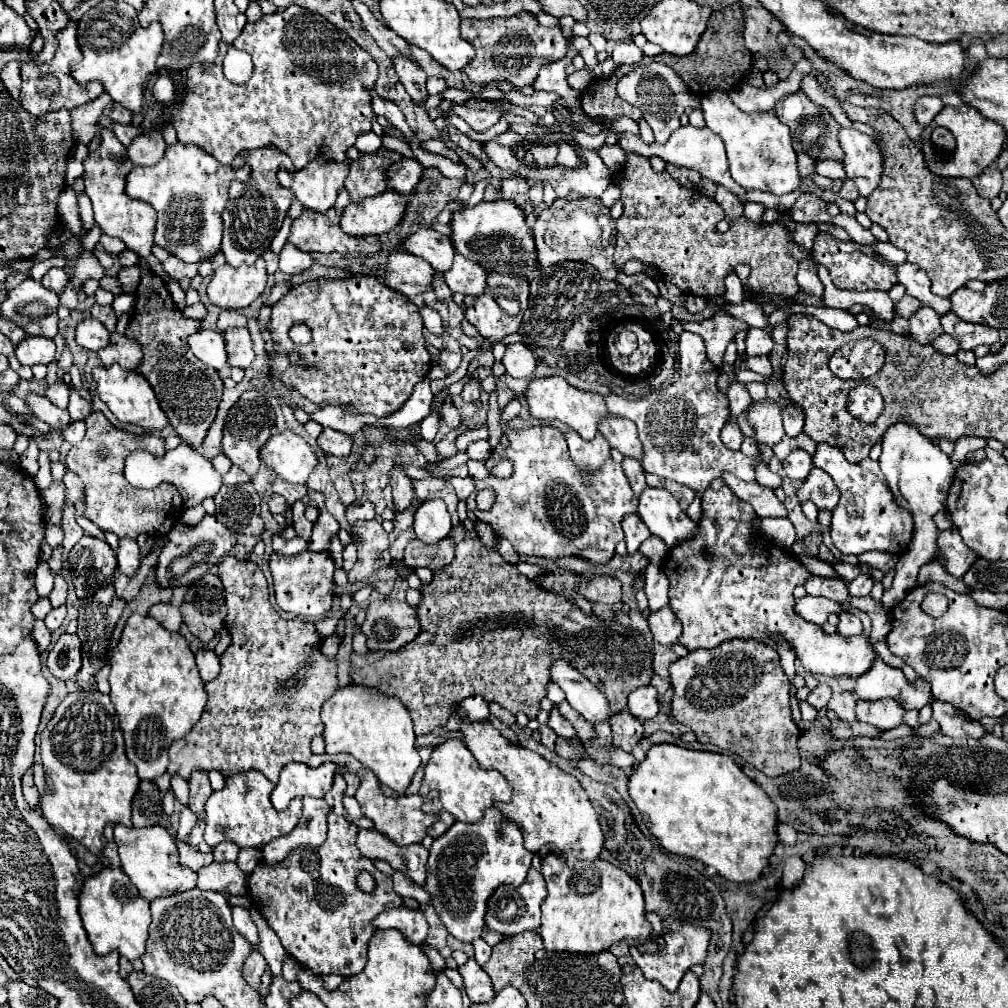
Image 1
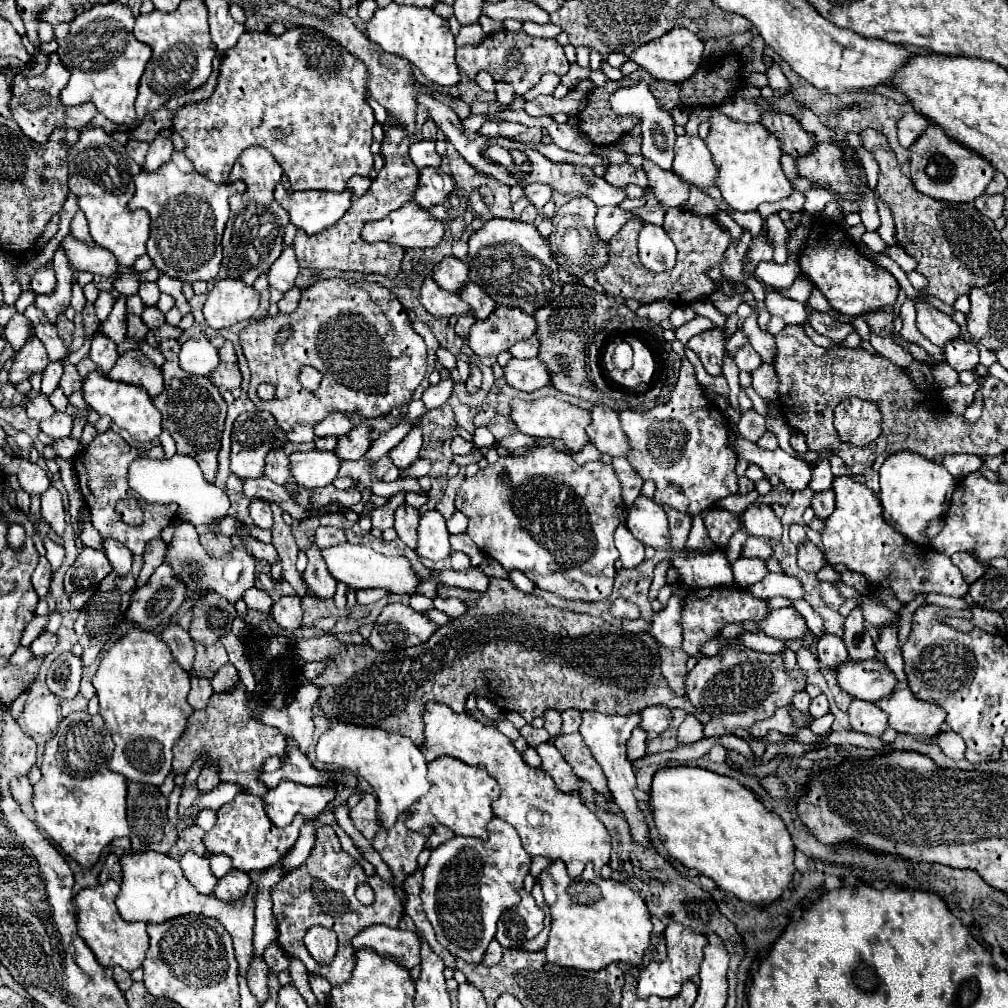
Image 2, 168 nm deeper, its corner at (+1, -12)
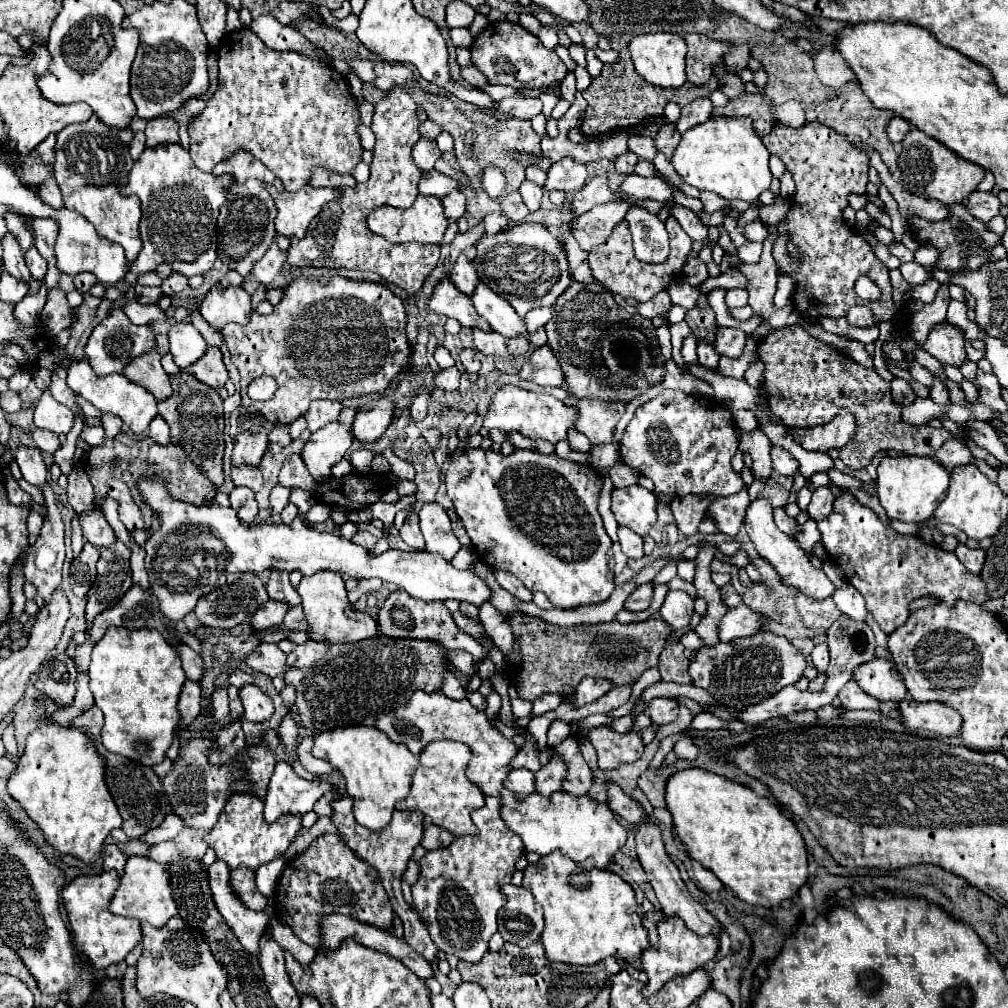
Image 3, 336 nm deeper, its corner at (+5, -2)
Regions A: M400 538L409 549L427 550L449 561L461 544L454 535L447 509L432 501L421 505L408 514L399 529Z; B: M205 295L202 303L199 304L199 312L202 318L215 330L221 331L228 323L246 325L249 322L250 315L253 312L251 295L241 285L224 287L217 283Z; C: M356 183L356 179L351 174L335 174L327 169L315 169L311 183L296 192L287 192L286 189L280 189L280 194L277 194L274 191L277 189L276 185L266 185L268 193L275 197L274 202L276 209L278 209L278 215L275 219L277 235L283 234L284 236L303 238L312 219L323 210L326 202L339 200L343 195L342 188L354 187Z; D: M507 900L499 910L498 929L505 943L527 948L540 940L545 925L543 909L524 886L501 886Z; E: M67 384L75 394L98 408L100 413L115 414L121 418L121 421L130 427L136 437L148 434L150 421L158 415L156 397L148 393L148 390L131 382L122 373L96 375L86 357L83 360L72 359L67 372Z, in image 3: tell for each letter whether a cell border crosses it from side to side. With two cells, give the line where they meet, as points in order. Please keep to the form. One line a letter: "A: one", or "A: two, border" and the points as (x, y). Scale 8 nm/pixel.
A: two, border (418, 508), (418, 526), (425, 548)
B: one
C: two, border (310, 184), (315, 186), (338, 186), (341, 188)
D: one
E: one

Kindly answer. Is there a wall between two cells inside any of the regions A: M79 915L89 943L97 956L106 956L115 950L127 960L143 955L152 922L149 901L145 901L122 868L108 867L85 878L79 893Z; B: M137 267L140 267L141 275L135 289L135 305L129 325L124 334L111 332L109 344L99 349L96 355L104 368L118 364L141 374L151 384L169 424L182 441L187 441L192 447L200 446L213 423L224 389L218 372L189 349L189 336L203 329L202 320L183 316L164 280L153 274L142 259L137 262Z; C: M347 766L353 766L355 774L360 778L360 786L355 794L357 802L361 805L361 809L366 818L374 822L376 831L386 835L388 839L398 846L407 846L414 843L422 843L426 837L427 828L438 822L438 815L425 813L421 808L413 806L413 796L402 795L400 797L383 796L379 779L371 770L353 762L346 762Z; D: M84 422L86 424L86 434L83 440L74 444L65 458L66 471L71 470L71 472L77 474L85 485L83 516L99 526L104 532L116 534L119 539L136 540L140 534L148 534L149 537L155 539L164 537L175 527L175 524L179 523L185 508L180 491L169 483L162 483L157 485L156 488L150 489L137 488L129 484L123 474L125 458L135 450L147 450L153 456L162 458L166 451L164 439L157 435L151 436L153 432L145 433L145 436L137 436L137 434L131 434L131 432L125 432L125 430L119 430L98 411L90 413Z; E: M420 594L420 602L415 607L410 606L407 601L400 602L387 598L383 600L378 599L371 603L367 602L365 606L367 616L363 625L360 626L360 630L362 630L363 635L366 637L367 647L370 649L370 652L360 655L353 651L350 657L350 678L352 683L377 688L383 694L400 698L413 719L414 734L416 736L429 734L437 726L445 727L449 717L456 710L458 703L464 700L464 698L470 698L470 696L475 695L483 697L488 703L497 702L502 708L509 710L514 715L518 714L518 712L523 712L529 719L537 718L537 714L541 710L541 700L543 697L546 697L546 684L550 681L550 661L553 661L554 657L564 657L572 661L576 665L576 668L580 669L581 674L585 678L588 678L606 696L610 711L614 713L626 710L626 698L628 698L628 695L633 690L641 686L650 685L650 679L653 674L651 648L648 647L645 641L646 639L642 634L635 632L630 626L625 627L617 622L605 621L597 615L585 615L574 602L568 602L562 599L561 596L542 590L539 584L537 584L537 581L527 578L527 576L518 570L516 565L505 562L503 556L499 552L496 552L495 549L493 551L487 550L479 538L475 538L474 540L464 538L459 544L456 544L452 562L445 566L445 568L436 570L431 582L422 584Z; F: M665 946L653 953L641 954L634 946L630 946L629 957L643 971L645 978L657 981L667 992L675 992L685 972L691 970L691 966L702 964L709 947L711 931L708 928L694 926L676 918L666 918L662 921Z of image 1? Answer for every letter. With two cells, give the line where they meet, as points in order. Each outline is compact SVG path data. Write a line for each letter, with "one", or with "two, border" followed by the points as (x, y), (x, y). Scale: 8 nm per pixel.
A: one
B: two, border (123, 335), (134, 339), (140, 345), (141, 358), (136, 366), (136, 370)
C: one
D: one
E: two, border (414, 607), (413, 614), (419, 626), (417, 634), (396, 650), (370, 651)
F: one

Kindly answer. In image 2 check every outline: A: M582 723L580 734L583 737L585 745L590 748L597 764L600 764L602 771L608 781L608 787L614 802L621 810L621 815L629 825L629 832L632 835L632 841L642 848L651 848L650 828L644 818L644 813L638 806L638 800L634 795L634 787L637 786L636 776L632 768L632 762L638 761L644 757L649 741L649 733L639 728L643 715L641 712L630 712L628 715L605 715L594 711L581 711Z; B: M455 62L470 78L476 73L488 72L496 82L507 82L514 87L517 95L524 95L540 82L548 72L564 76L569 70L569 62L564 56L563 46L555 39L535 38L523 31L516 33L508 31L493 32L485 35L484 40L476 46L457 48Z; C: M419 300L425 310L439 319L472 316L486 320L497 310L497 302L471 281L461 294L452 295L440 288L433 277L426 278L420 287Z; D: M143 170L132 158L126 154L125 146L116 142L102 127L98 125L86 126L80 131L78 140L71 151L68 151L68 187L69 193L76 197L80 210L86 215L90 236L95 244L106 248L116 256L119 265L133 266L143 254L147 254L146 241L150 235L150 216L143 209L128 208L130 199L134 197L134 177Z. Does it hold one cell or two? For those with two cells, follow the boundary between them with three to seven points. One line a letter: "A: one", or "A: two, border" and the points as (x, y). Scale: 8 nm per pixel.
A: two, border (638, 727), (631, 732), (625, 744), (625, 754), (631, 762)
B: one
C: two, border (459, 294), (468, 305), (475, 316)
D: one

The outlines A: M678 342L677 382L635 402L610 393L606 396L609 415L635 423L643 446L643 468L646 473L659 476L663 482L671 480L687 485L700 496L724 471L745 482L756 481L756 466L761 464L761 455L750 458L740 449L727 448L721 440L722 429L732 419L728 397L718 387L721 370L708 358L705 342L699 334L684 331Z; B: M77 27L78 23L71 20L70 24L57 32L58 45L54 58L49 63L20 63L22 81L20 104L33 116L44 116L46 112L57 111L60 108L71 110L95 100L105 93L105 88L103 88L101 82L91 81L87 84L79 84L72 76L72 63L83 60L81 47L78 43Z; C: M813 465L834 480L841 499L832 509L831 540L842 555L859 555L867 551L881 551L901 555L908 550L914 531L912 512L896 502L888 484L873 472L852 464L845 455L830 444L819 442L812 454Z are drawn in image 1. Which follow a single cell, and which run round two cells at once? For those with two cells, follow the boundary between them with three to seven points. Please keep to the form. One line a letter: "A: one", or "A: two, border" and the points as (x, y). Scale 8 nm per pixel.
A: one
B: one
C: one

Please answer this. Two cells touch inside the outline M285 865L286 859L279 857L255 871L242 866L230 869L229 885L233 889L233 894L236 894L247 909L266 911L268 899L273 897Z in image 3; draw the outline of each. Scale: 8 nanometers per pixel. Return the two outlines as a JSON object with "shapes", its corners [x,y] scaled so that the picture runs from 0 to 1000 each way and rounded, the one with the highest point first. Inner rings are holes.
{"shapes":[[[[277,850],[253,863],[255,881],[264,889],[264,892],[271,890],[273,882],[276,880],[278,868],[283,863],[283,858],[285,858],[284,852]]],[[[235,859],[227,864],[227,878],[231,887],[250,904],[264,904],[266,892],[257,885],[253,875],[253,864],[245,860]]]]}

